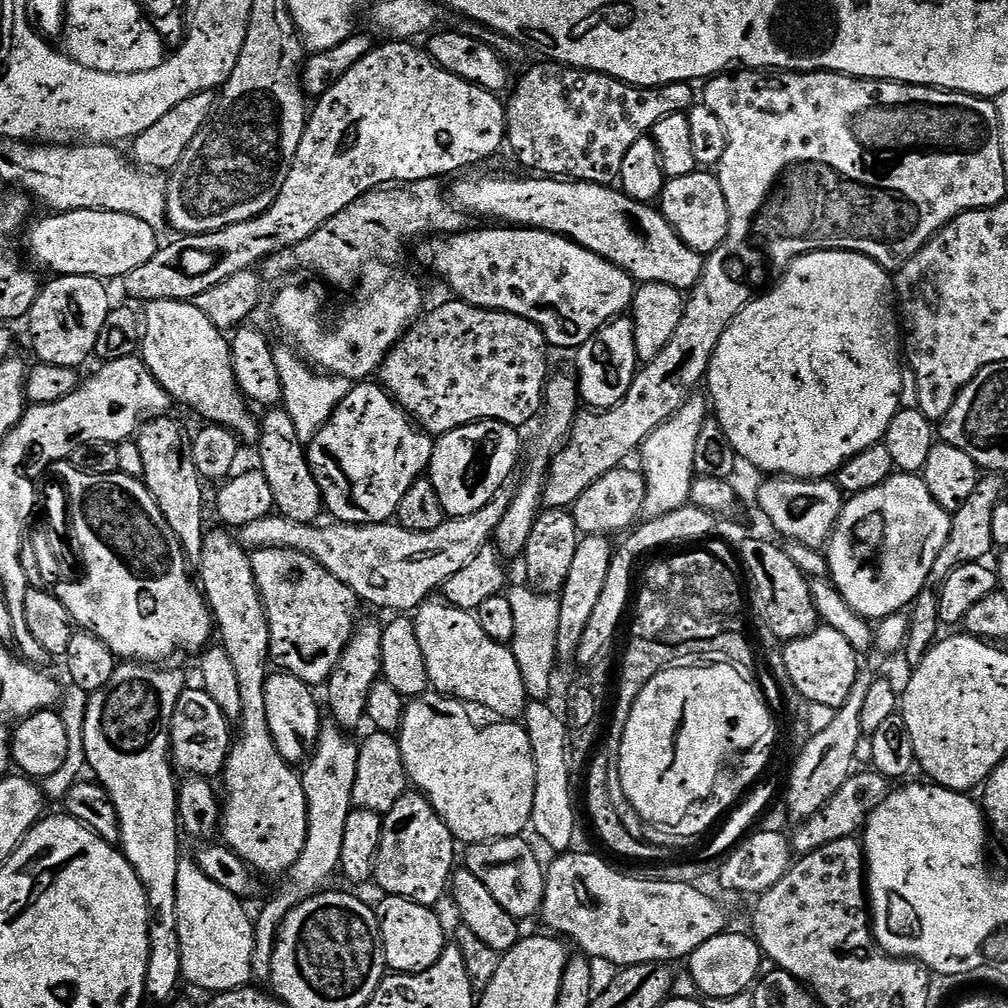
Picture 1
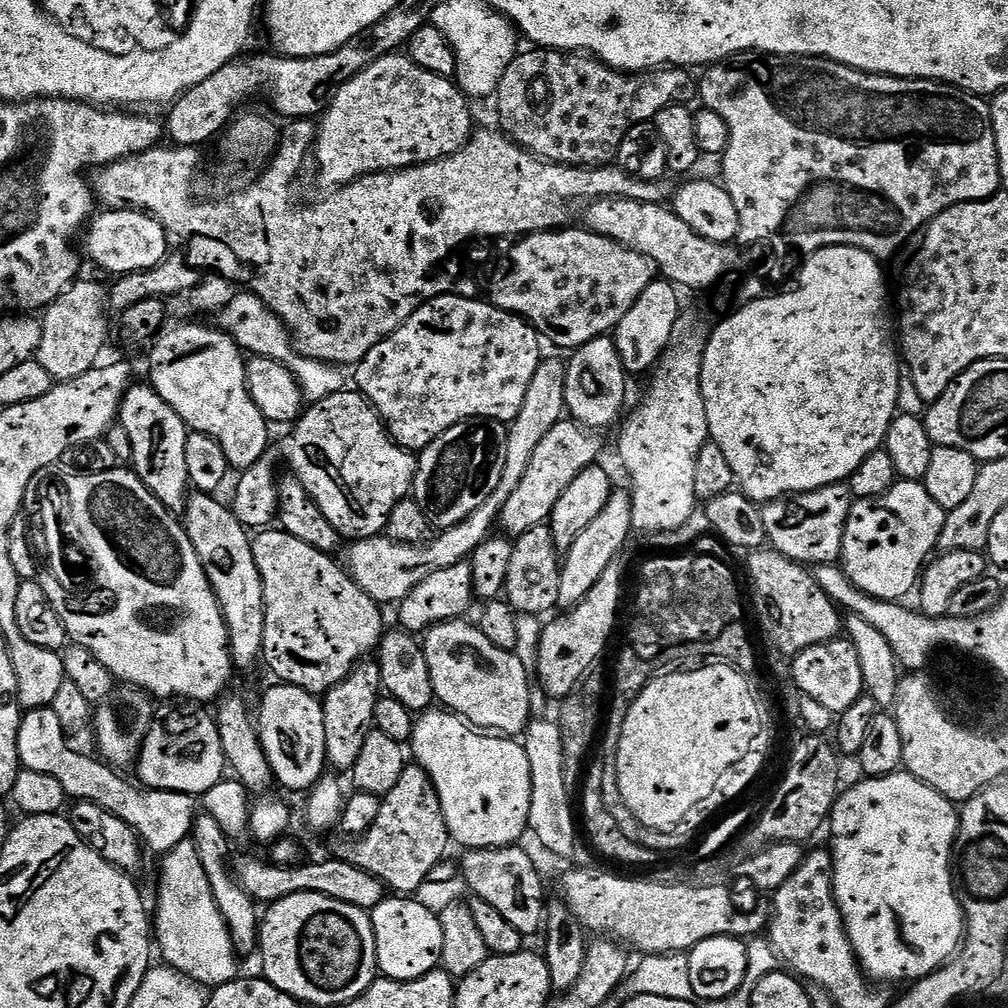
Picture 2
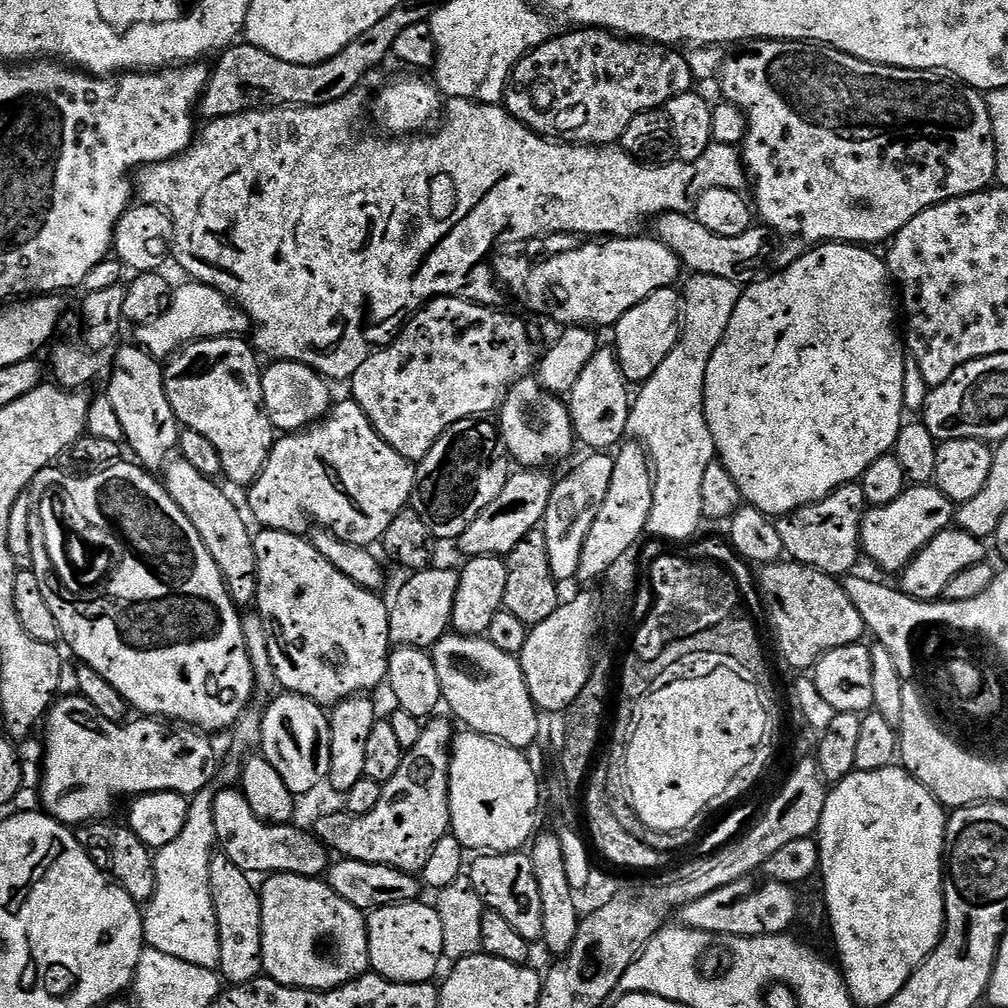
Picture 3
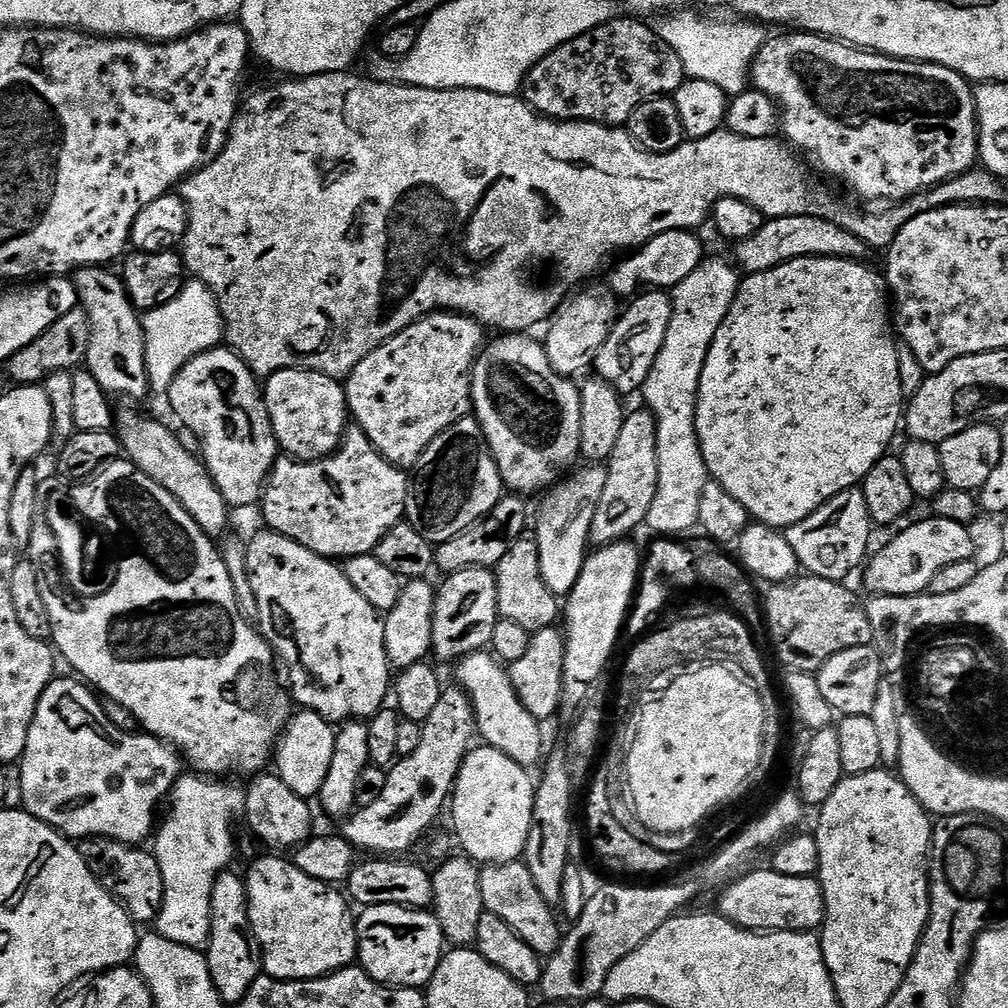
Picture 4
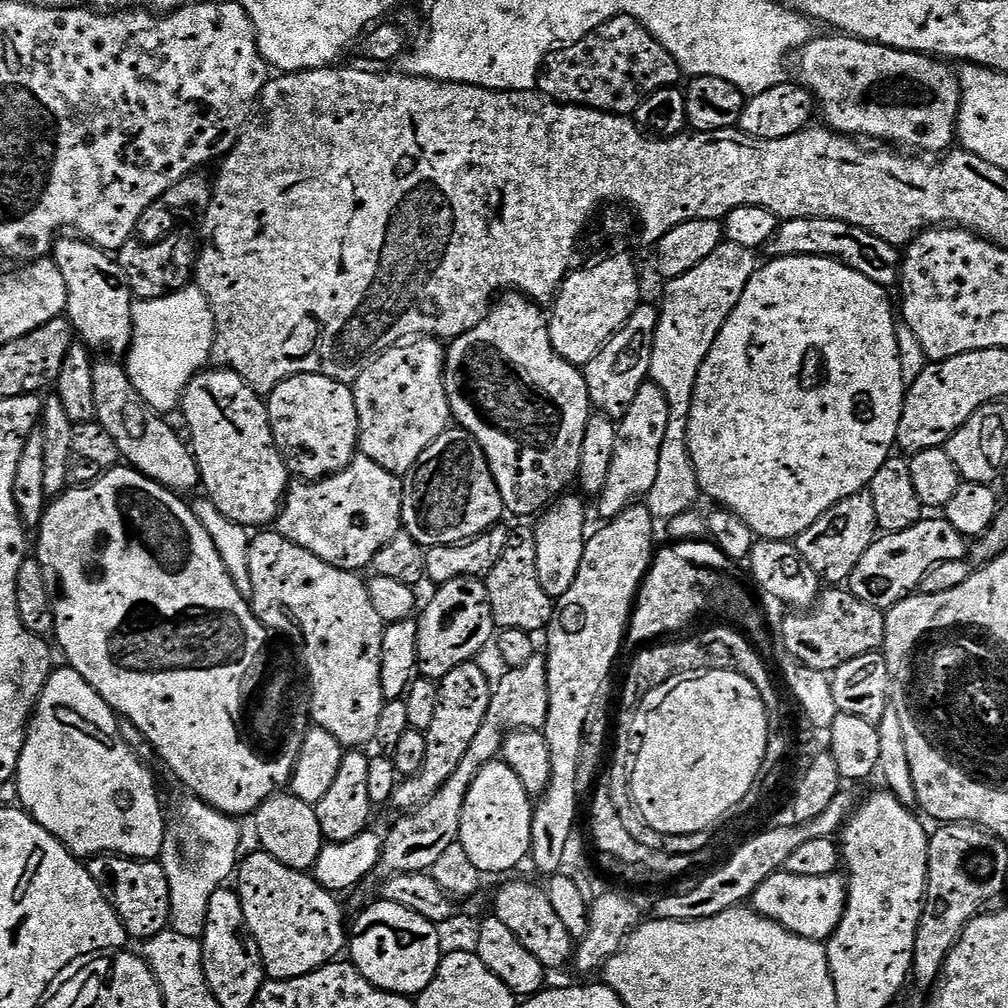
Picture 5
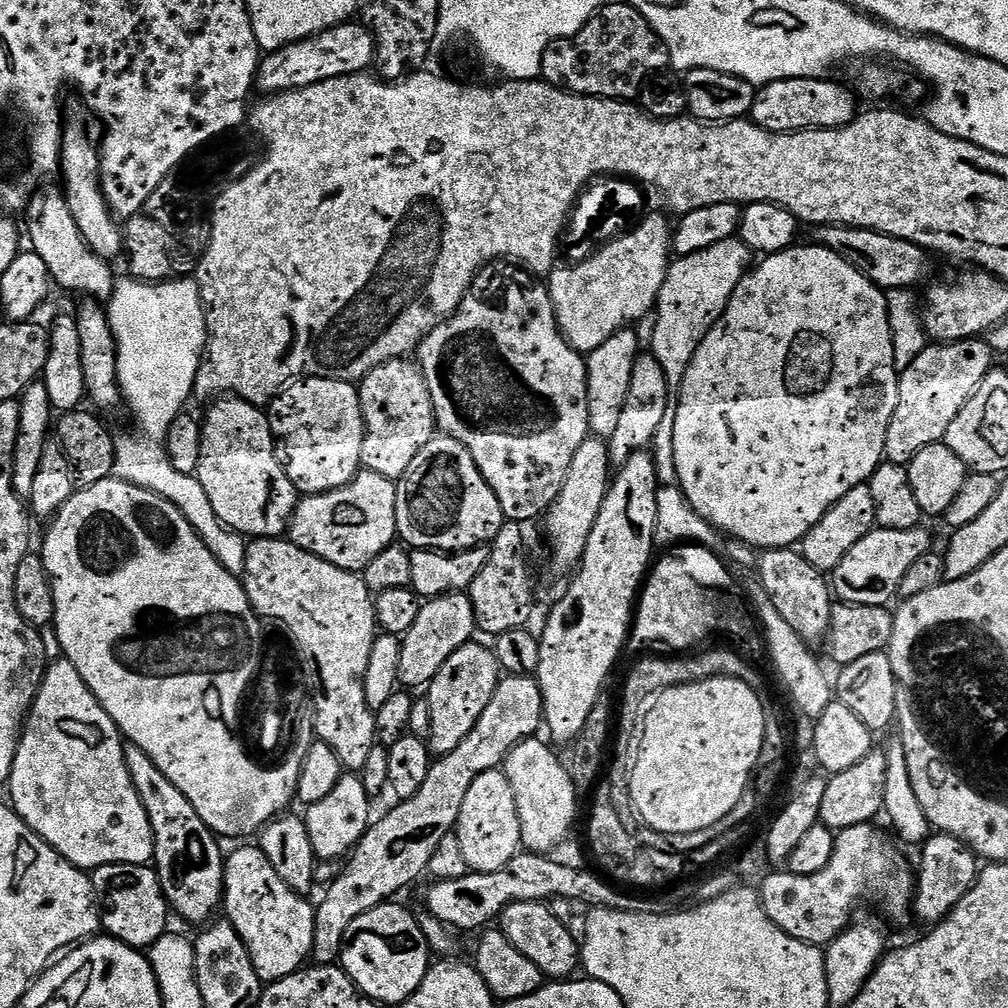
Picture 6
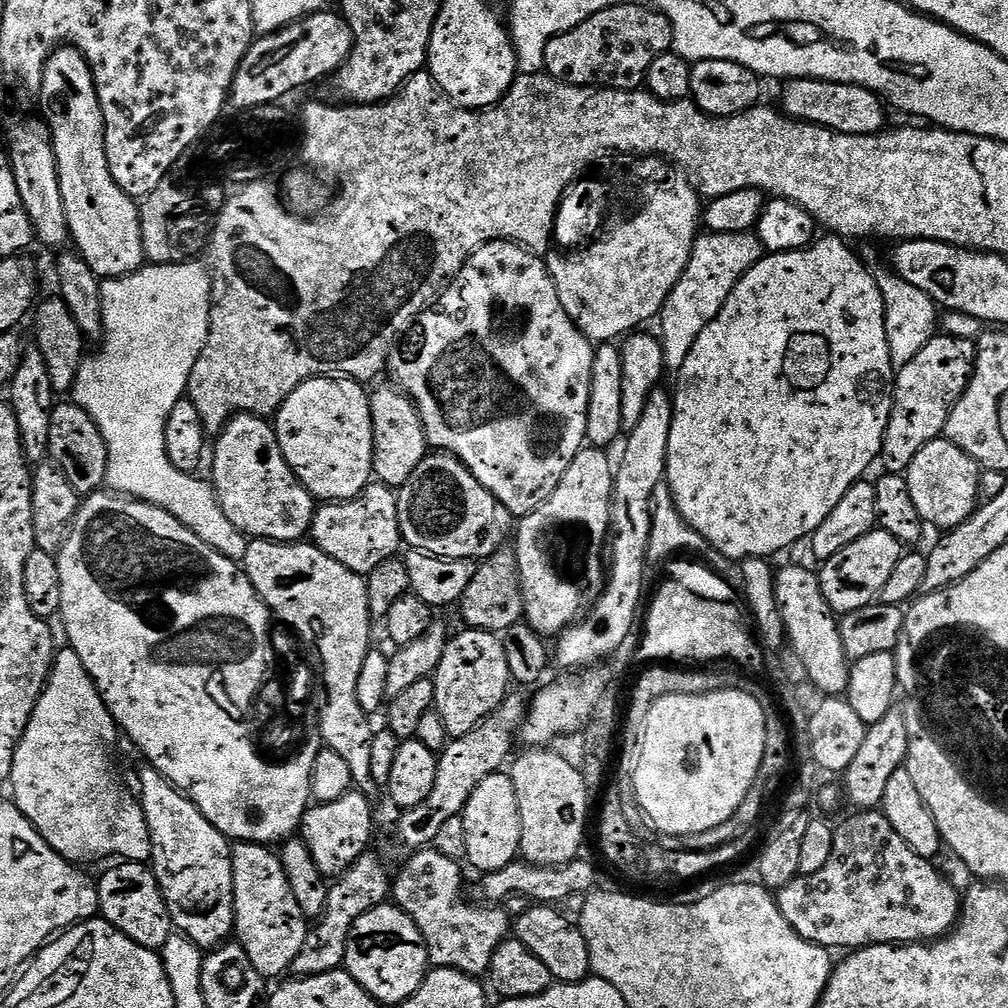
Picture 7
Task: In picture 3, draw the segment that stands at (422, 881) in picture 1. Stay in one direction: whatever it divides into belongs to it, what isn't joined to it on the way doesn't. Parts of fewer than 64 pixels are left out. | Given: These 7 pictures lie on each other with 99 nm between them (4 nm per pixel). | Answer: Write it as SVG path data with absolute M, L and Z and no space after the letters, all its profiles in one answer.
M436 719L424 724L422 738L405 751L398 774L382 786L382 798L378 798L378 806L370 814L349 816L344 810L328 812L310 825L317 839L337 857L420 874L434 846L449 835L452 815L448 801L448 761L454 739L453 721Z

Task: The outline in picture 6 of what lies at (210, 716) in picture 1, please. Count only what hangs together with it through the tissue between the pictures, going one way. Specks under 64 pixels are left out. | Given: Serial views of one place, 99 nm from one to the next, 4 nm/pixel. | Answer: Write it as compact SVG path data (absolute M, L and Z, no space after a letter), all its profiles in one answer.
M63 658L55 660L53 659L47 665L44 680L40 683L39 692L36 693L36 701L32 703L32 711L26 717L22 735L16 745L12 774L8 777L6 785L7 791L12 791L11 807L58 855L70 861L75 868L91 870L107 864L151 865L154 860L156 843L152 837L152 827L150 826L150 818L146 814L146 806L142 806L142 798L138 798L138 790L130 778L130 770L124 761L125 741L121 737L120 730L110 718L110 714L106 714L104 707L96 701L96 696L88 689L86 682L78 674L78 670L74 670L72 663Z

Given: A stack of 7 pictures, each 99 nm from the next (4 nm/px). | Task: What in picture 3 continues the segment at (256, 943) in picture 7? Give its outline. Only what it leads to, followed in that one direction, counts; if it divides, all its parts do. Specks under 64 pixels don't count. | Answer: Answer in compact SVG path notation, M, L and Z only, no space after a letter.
M278 873L259 885L262 910L262 962L267 979L291 988L328 992L369 971L365 913L338 898L323 879Z

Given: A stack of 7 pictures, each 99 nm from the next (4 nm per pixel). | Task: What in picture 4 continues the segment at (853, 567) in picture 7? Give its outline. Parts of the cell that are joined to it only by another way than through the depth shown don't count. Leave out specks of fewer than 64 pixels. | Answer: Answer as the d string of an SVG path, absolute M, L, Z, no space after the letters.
M935 514L929 516L929 520L920 520L909 528L901 527L901 532L876 557L873 555L867 561L863 572L869 593L877 596L919 596L927 593L930 582L934 582L946 566L966 562L977 555L976 540L969 525Z

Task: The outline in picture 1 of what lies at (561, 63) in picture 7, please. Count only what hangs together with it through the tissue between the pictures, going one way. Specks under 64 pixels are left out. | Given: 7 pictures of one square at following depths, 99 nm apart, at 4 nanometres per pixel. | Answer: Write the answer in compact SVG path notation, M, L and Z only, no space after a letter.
M543 62L544 64L536 64L520 81L511 89L512 97L507 97L506 111L504 114L504 123L506 125L506 144L516 155L516 160L524 168L529 168L529 173L539 174L544 178L563 178L565 180L575 180L582 184L606 184L615 185L620 178L622 170L622 158L626 158L626 150L630 150L630 146L634 146L634 142L638 142L638 138L649 135L652 127L662 118L666 118L670 114L678 114L679 112L687 113L688 109L693 107L691 83L686 84L667 84L666 86L658 86L657 88L635 88L633 84L627 84L621 80L616 80L612 76L607 76L601 72L587 72L585 68L569 68L567 64L558 64L555 62Z

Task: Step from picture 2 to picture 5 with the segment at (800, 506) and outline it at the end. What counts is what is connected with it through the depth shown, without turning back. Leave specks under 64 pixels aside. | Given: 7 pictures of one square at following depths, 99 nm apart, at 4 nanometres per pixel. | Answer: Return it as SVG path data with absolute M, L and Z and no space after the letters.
M865 490L830 506L814 526L806 526L802 534L797 536L794 543L796 548L810 562L810 570L818 574L821 581L828 586L840 586L848 579L858 558L870 550L878 535L874 502L871 491Z

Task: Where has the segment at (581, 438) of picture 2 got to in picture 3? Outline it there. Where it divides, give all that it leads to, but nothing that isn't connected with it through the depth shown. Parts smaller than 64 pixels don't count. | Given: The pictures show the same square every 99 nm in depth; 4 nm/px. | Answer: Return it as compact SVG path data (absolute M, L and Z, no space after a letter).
M516 470L511 473L502 486L502 494L466 526L466 530L458 537L460 552L464 558L474 556L503 556L507 558L526 538L526 534L537 531L541 527L546 506L550 502L550 494L554 483L553 477L548 477L549 473L544 470Z

